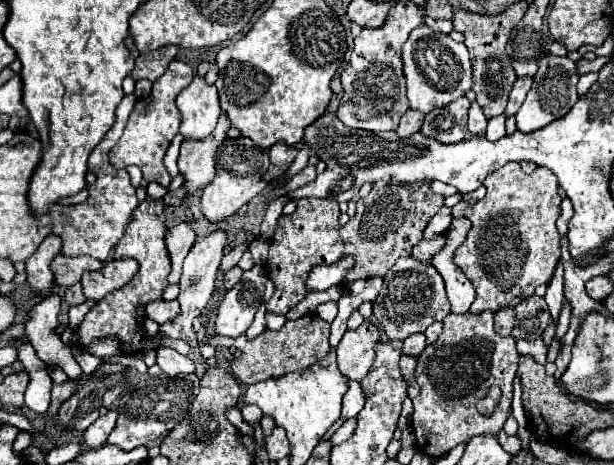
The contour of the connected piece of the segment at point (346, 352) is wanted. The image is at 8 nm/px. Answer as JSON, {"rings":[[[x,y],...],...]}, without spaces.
{"rings":[[[368,320],[356,330],[348,330],[340,340],[336,354],[338,354],[338,368],[348,380],[362,380],[366,378],[372,362],[374,362],[374,346],[380,342],[380,328]]]}

